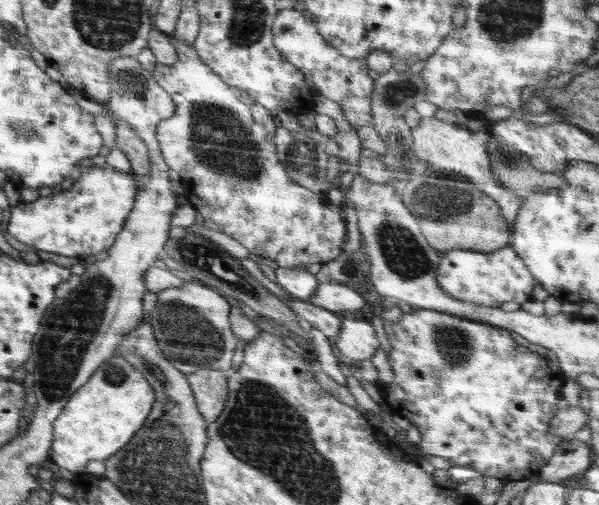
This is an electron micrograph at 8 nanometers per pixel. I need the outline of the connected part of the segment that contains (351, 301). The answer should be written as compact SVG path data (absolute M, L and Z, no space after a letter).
M328 281L319 283L316 292L308 298L308 301L333 313L340 310L354 311L366 306L366 298L362 293L344 283Z

